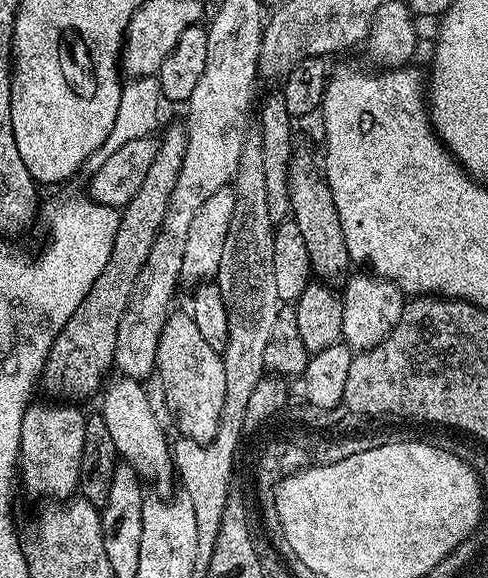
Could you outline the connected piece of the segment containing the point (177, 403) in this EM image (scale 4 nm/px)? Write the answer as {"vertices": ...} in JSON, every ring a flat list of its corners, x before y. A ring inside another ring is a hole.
{"vertices":[[170,311,165,319,157,346,156,379,161,379,165,391,165,404,177,423,182,437,200,444,209,444,219,430,223,404,227,394,227,370,223,370,222,353,211,350,199,334,188,311]]}

